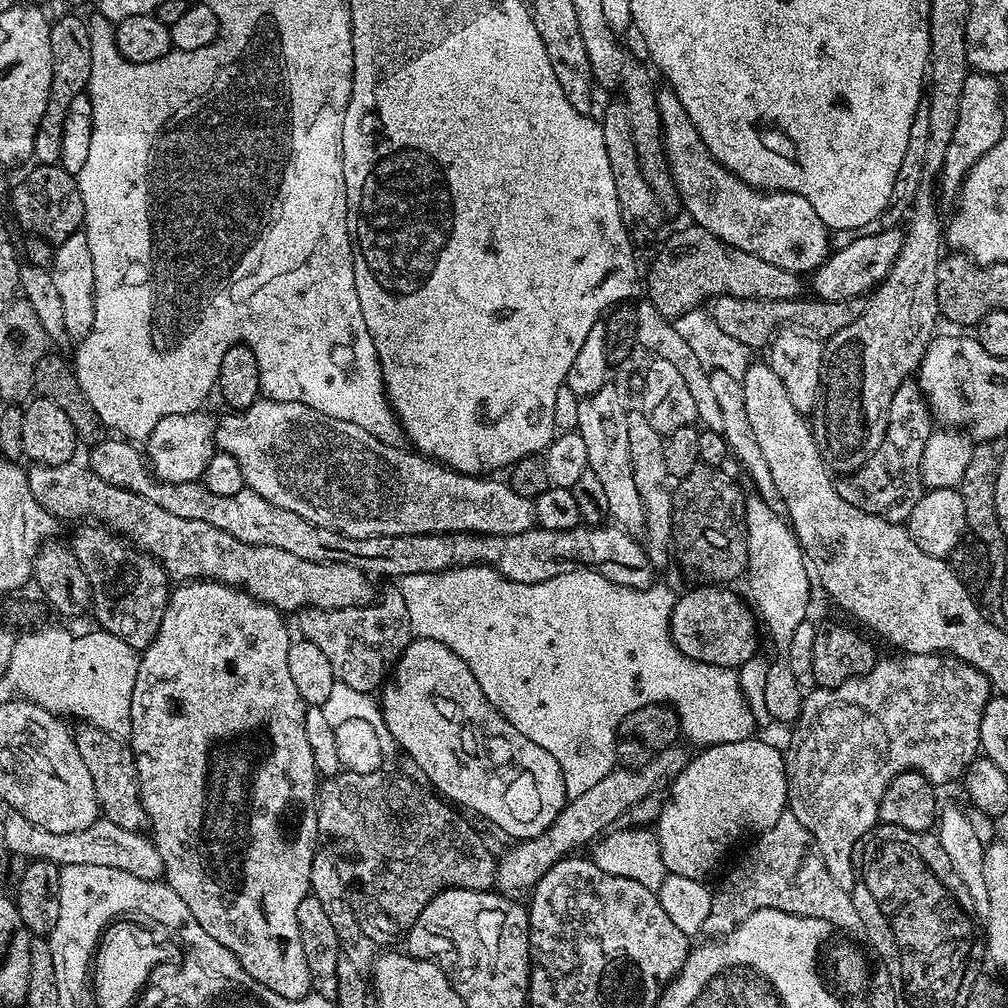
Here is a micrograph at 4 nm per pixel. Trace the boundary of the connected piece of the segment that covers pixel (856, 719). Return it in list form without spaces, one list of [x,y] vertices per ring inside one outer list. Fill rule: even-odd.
[[[914,652],[899,655],[888,656],[885,660],[880,661],[877,659],[867,670],[854,674],[849,680],[833,688],[816,686],[803,697],[801,702],[800,717],[794,724],[794,727],[800,731],[800,760],[796,760],[796,780],[800,780],[800,788],[808,788],[808,792],[816,792],[816,796],[820,796],[820,808],[824,808],[824,768],[840,768],[840,780],[844,780],[844,784],[840,784],[840,792],[836,792],[836,796],[832,796],[832,800],[828,800],[828,804],[832,804],[832,808],[840,808],[840,816],[832,816],[832,820],[840,820],[840,824],[860,824],[860,820],[864,820],[864,824],[875,825],[880,814],[882,794],[886,790],[886,786],[890,786],[890,782],[898,774],[919,772],[933,786],[941,786],[940,784],[948,784],[951,780],[959,781],[967,773],[968,765],[977,757],[976,747],[979,746],[980,739],[982,739],[980,723],[984,720],[984,711],[994,692],[987,676],[973,664],[968,664],[965,660],[957,659],[951,654]],[[844,808],[860,808],[860,812],[852,812],[852,816],[848,816],[848,812],[844,812]]]

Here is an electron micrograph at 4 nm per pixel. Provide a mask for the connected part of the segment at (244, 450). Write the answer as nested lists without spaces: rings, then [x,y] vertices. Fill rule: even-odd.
[[[261,398],[243,414],[227,415],[215,425],[214,444],[242,466],[247,487],[312,524],[332,528],[355,540],[374,536],[421,536],[435,532],[509,536],[522,534],[536,524],[535,503],[522,498],[522,494],[514,494],[503,479],[466,476],[415,450],[399,452],[395,443],[380,443],[379,438],[362,430],[362,426],[342,418],[330,418],[305,404]]]

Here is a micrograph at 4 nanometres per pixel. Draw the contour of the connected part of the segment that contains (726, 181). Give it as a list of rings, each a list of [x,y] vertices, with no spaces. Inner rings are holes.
[[[664,86],[656,93],[660,123],[664,126],[664,153],[668,169],[676,183],[683,211],[692,215],[691,223],[704,227],[732,247],[758,255],[765,262],[782,270],[797,274],[812,274],[828,259],[828,234],[830,228],[820,220],[820,215],[793,192],[757,190],[728,172],[708,153],[698,130],[693,126],[686,106],[676,91]],[[744,236],[748,236],[744,240]],[[756,240],[760,244],[756,244]]]

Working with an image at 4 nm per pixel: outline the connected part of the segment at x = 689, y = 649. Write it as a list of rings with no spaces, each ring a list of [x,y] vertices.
[[[704,586],[708,588],[696,588],[693,592],[688,592],[684,597],[677,599],[672,608],[671,622],[669,628],[672,632],[672,641],[675,642],[677,648],[681,648],[684,651],[684,655],[694,658],[695,660],[704,660],[707,664],[717,664],[720,668],[731,668],[733,670],[739,669],[740,665],[744,663],[747,657],[750,657],[757,651],[756,648],[760,644],[760,632],[756,629],[756,624],[758,626],[758,616],[755,611],[749,605],[744,605],[744,600],[736,592],[731,592],[731,587],[728,586]]]

